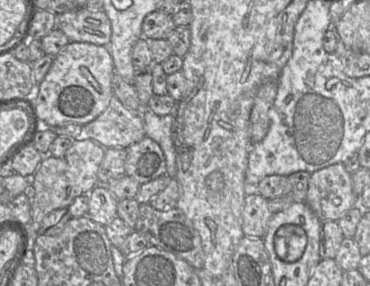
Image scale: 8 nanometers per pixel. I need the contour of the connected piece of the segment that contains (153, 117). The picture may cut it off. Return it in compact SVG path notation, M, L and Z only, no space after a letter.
M148 106L143 109L145 135L157 142L165 156L166 174L175 178L177 168L175 162L174 145L172 141L172 114L157 115Z

